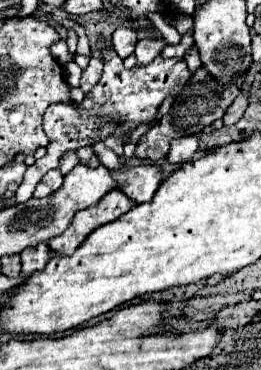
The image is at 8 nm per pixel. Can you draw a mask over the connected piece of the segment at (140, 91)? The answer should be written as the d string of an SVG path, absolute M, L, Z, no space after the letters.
M98 36L96 48L102 52L102 62L104 62L104 74L96 88L84 96L80 104L50 104L46 114L44 114L44 132L48 136L48 146L46 146L46 156L36 160L24 174L22 186L16 190L16 200L24 202L32 198L32 192L40 178L48 172L60 166L60 158L68 150L78 150L84 146L94 146L96 142L106 140L108 136L114 134L118 126L122 126L122 144L128 142L130 134L140 126L140 124L152 124L156 120L158 108L168 96L180 96L182 88L188 84L192 72L186 66L184 58L164 58L159 55L148 65L136 64L128 69L124 68L122 58L116 56L116 50L106 44L102 36Z

